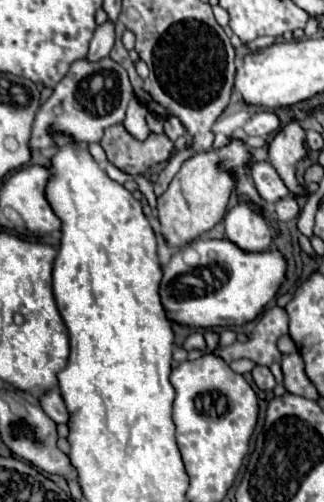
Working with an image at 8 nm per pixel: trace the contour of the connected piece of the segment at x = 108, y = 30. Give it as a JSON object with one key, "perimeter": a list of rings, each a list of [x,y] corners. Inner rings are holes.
{"perimeter":[[[107,20],[105,24],[97,26],[97,30],[93,34],[93,40],[91,40],[91,46],[89,46],[89,52],[87,52],[87,60],[99,62],[99,58],[107,58],[111,48],[113,48],[113,42],[115,42],[113,24]]]}

